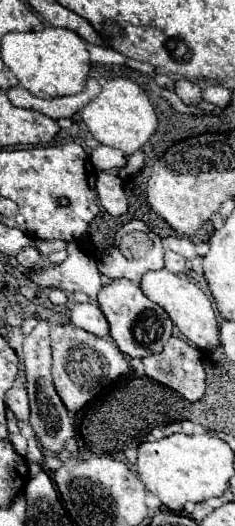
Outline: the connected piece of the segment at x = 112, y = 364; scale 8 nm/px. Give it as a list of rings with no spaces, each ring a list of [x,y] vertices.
[[[70,322],[54,324],[50,328],[50,336],[54,388],[70,412],[82,410],[100,392],[104,382],[116,380],[130,368],[128,358],[114,346],[114,342],[108,336],[94,336],[82,328],[72,326]]]

